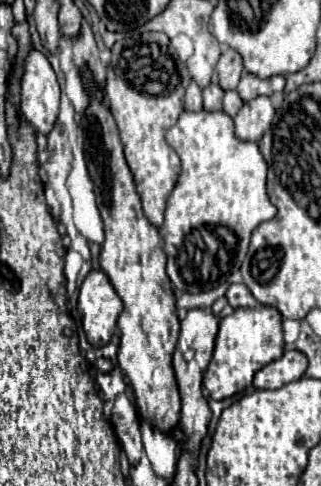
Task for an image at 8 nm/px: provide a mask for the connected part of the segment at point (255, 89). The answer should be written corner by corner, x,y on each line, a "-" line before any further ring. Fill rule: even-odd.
243,73
237,85
237,93
241,95
243,101
251,101
259,95
273,95
275,91
283,91
283,87
285,87
283,75
275,75
271,79
259,79
257,75

